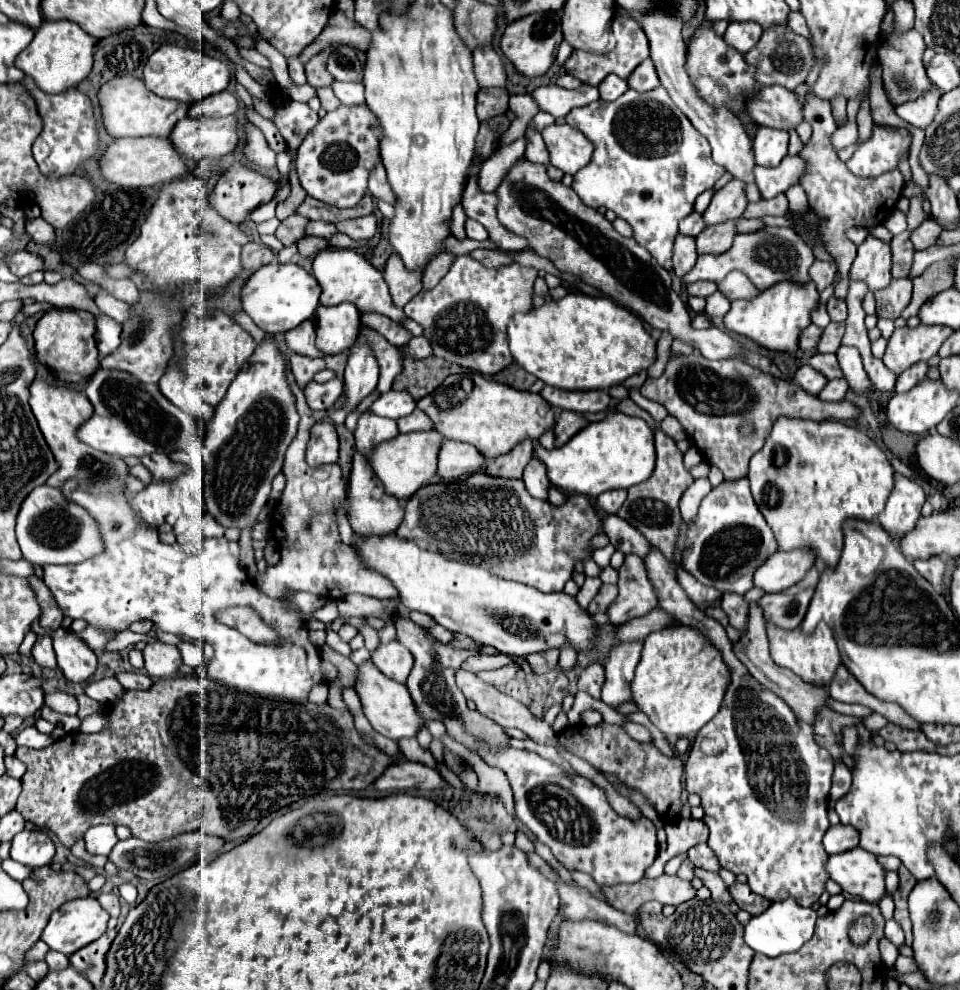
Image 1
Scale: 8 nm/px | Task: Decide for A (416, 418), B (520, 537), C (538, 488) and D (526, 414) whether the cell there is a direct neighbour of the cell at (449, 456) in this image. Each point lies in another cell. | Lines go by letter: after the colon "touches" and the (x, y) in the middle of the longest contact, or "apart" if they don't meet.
A: apart
B: touches (463, 476)
C: apart
D: touches (467, 443)

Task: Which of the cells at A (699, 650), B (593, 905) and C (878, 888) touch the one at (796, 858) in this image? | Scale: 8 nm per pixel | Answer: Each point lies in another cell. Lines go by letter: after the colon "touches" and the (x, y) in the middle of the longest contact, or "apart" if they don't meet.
A: touches (723, 661)
B: apart
C: touches (826, 867)

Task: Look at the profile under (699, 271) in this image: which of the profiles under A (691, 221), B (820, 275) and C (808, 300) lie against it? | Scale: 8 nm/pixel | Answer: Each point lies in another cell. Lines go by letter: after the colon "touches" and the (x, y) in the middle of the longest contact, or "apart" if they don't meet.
A: apart
B: touches (809, 268)
C: touches (786, 280)

